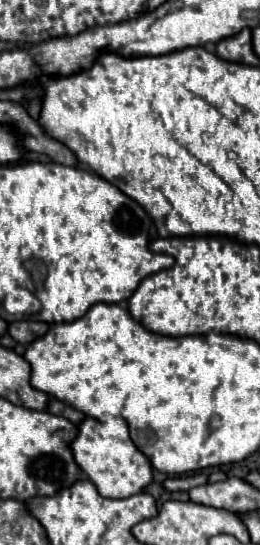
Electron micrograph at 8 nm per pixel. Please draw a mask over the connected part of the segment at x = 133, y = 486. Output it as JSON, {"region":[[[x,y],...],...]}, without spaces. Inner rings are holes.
{"region":[[[84,418],[84,422],[78,426],[78,438],[72,442],[72,452],[84,476],[88,476],[106,498],[128,498],[152,484],[152,464],[134,446],[128,424],[122,418],[112,422]]]}

